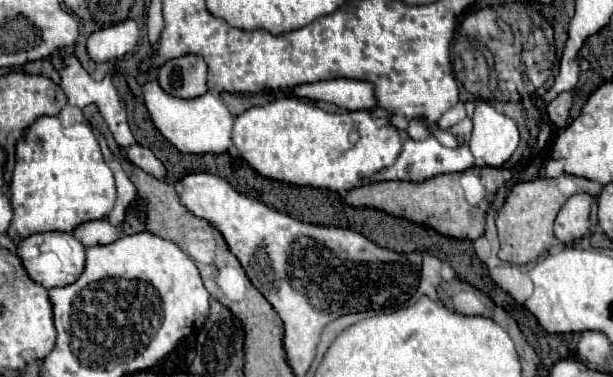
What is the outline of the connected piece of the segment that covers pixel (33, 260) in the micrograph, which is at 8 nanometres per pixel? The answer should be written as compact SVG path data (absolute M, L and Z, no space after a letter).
M65 232L31 234L17 244L17 256L21 258L21 264L27 270L29 278L45 286L47 290L55 286L73 284L85 268L85 246L79 240L75 240L73 234L65 234Z

